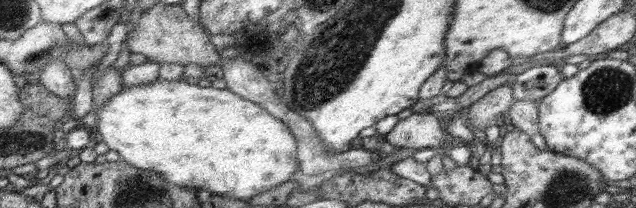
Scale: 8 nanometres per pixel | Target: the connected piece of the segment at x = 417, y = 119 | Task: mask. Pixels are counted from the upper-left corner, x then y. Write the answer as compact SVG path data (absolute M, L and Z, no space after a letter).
M413 113L410 117L399 120L384 136L390 144L400 148L413 148L414 152L421 148L438 149L444 142L452 142L452 146L462 146L464 141L444 132L441 119L432 114Z

